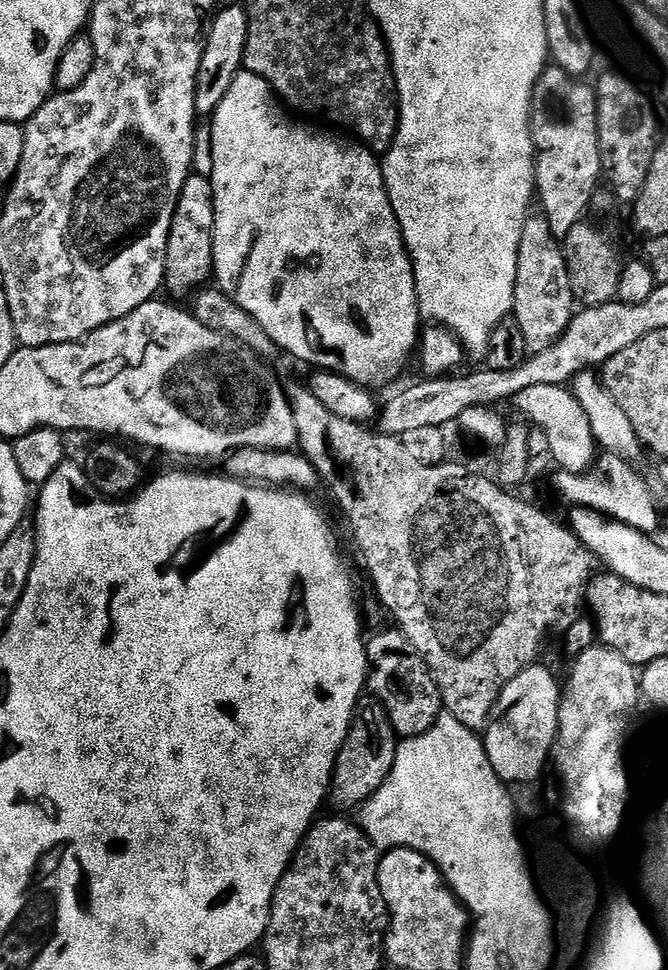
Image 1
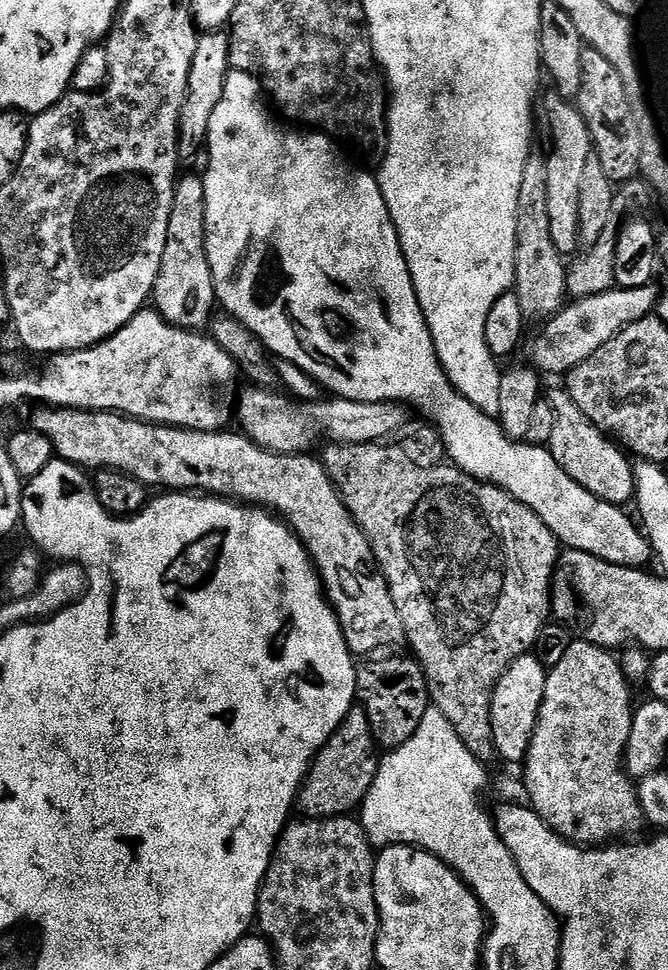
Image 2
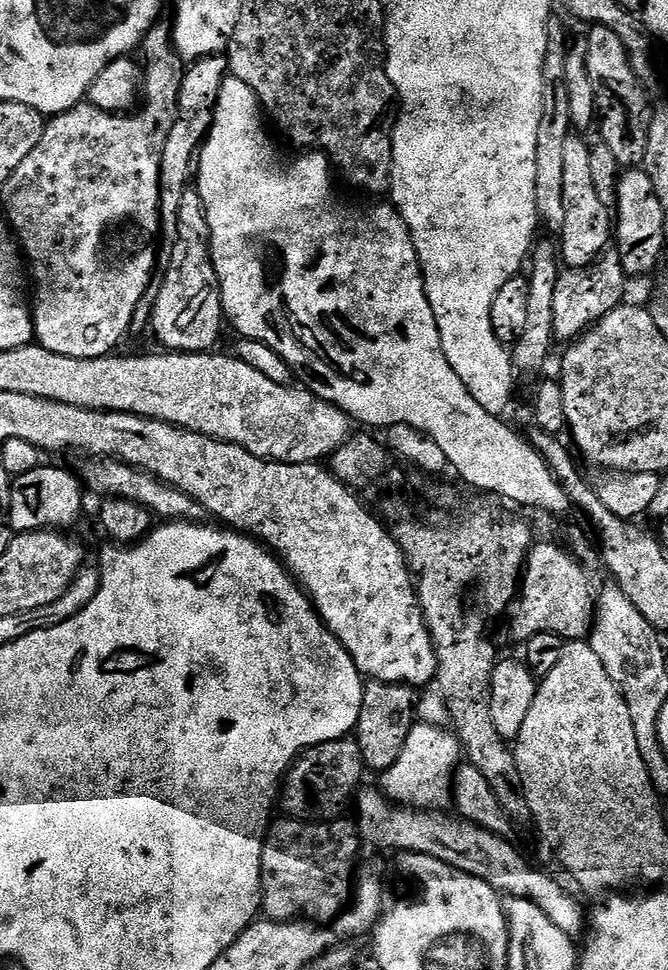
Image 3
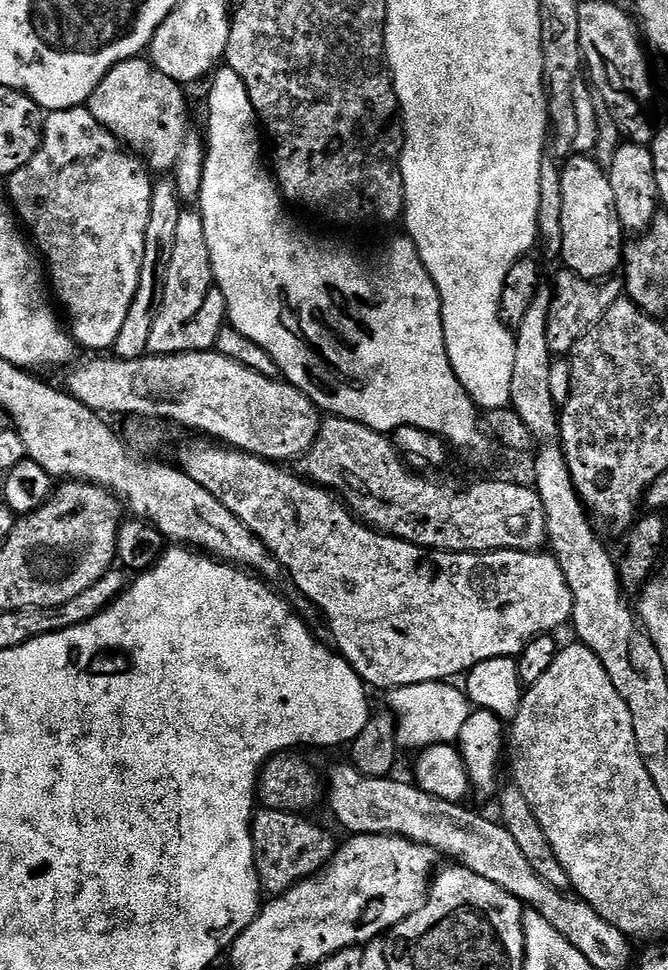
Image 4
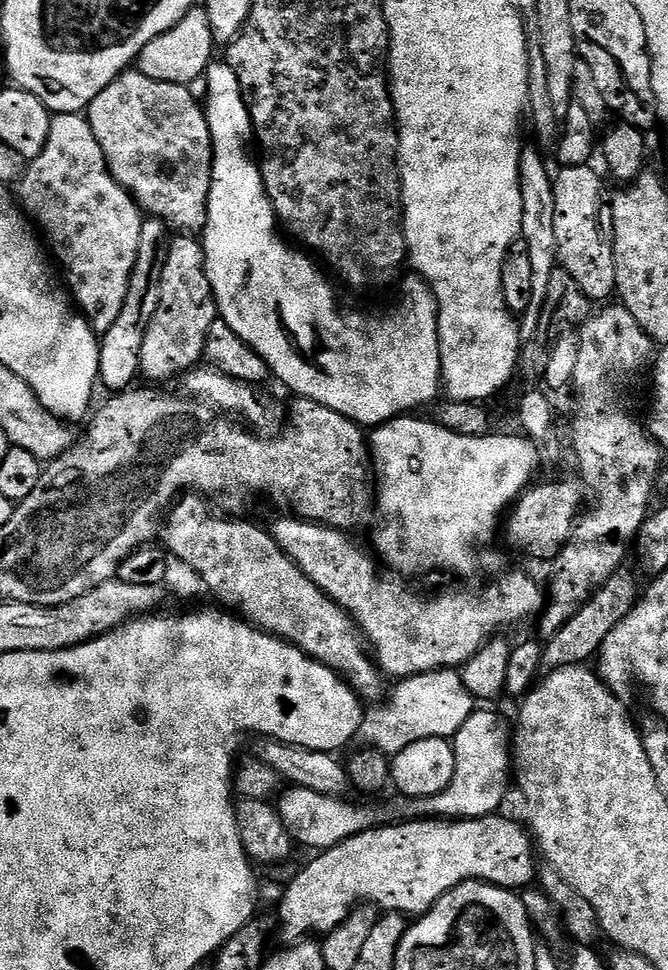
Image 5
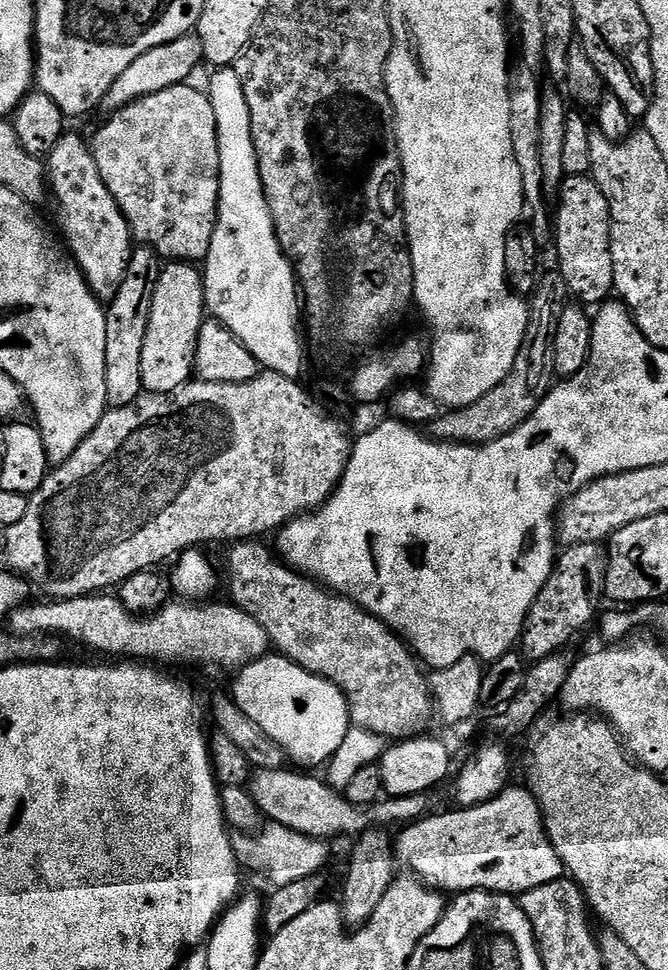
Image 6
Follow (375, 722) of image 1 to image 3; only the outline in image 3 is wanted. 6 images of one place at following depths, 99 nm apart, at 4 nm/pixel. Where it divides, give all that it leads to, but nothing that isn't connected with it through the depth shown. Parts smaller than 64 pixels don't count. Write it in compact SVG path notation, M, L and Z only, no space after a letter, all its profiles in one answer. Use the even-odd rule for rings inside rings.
M354 738L322 742L301 752L284 773L278 793L279 807L284 807L283 815L293 820L323 822L341 819L345 815L344 807L353 803L364 775L362 750Z

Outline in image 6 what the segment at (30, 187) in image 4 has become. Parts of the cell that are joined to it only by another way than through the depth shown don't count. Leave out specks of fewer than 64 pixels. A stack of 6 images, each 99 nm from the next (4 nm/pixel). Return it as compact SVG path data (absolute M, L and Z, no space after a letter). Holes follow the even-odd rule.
M66 134L46 157L47 191L56 199L56 212L60 215L63 243L71 259L80 267L80 273L97 298L111 302L122 286L122 278L134 251L132 231L114 196L106 190L98 174L87 139Z

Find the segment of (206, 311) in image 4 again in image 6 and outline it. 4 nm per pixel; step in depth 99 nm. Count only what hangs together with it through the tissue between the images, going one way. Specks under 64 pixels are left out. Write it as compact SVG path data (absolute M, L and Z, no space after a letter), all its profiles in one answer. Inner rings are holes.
M168 262L161 267L160 277L154 286L154 302L150 302L150 322L146 326L146 342L142 342L142 386L144 392L166 394L193 379L196 366L198 330L206 319L204 303L204 277L201 269L192 262Z

